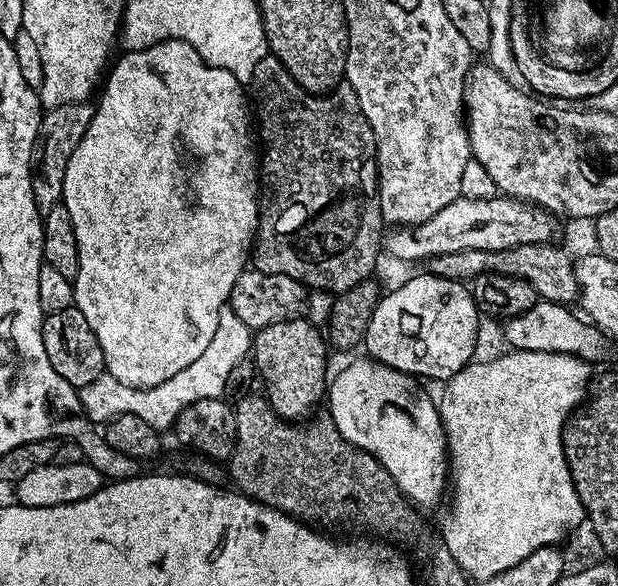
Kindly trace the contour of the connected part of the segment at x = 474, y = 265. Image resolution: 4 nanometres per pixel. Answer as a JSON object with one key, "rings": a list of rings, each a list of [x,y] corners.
{"rings":[[[554,243],[517,245],[511,249],[489,249],[489,251],[456,251],[448,255],[429,258],[428,269],[436,277],[447,277],[463,283],[469,282],[482,273],[499,273],[509,277],[519,277],[537,291],[541,300],[554,301],[558,305],[565,306],[578,301],[574,261],[564,248],[558,245],[556,247]]]}

